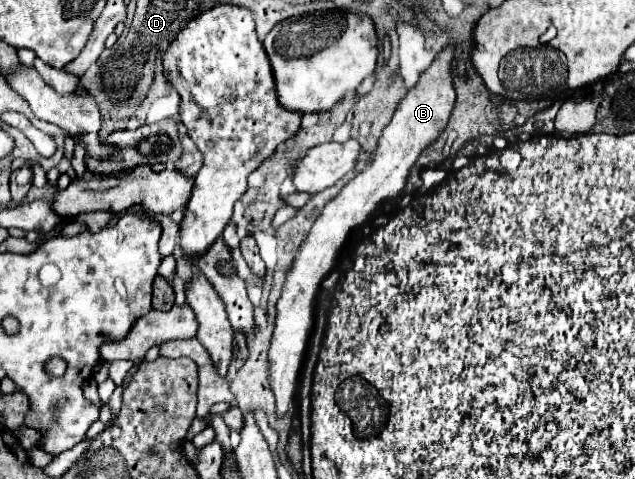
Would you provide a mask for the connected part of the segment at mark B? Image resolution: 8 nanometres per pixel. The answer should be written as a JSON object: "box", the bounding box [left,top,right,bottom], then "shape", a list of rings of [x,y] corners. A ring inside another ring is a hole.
{"box":[269,46,457,414],"shape":[[[447,46],[435,54],[433,64],[421,74],[417,84],[407,92],[407,96],[399,102],[393,120],[383,130],[383,136],[379,138],[375,158],[369,168],[365,168],[361,174],[357,174],[321,212],[321,216],[315,220],[311,232],[303,240],[293,268],[285,280],[283,294],[277,302],[277,320],[275,320],[275,332],[271,340],[269,360],[271,360],[271,386],[277,398],[277,414],[285,414],[293,404],[293,394],[297,388],[299,368],[303,364],[303,354],[307,346],[307,338],[313,326],[313,310],[315,310],[315,298],[321,288],[321,282],[325,276],[335,268],[335,260],[345,248],[345,244],[351,240],[351,234],[365,226],[375,214],[377,208],[381,208],[387,200],[399,196],[407,184],[409,170],[421,156],[421,152],[431,146],[439,134],[447,128],[451,110],[455,106],[457,94],[453,88],[453,54],[455,48]]]}

